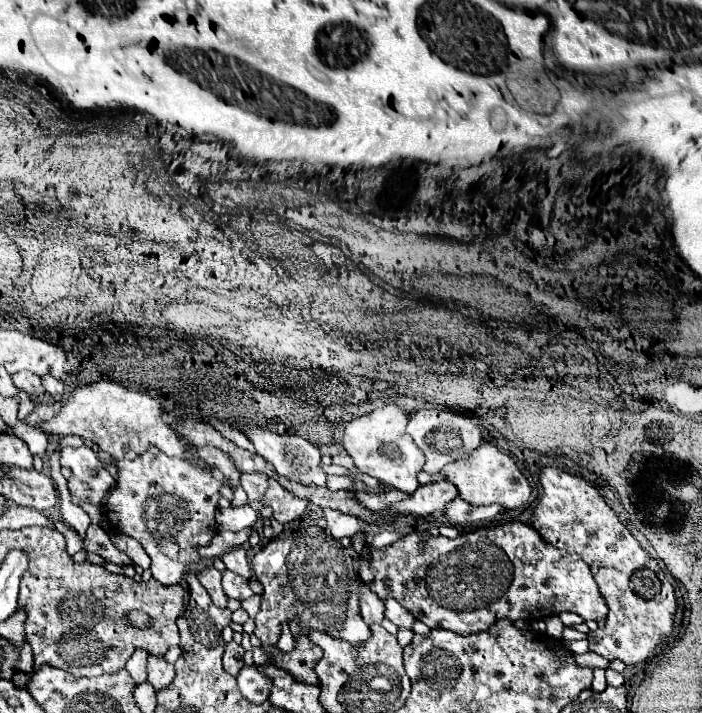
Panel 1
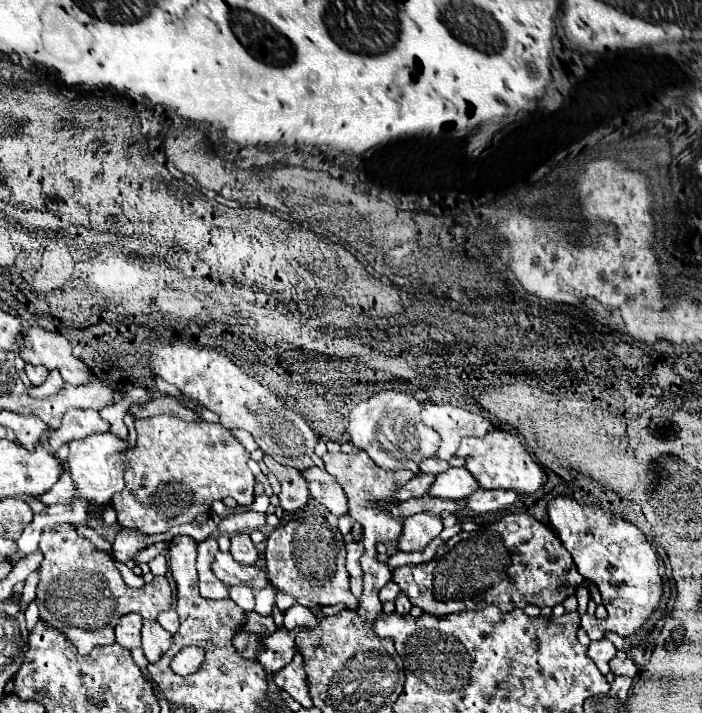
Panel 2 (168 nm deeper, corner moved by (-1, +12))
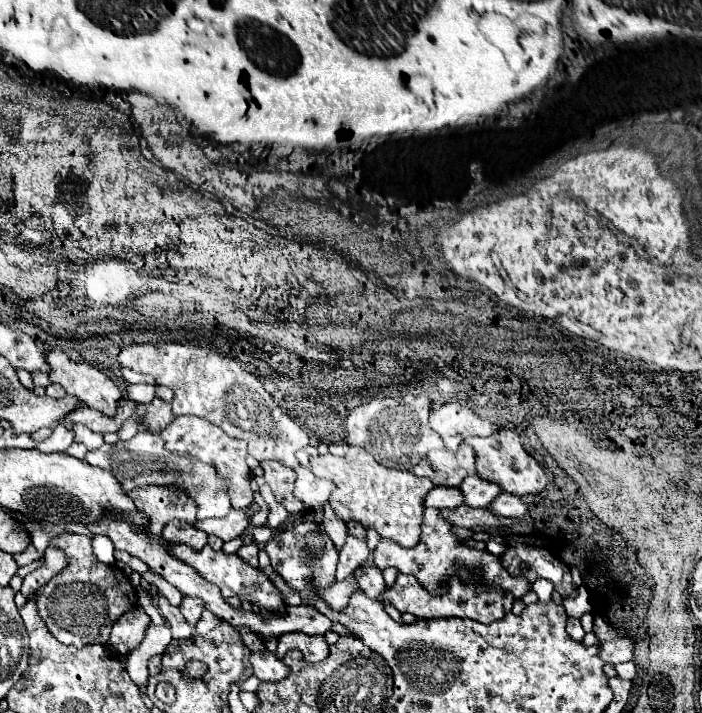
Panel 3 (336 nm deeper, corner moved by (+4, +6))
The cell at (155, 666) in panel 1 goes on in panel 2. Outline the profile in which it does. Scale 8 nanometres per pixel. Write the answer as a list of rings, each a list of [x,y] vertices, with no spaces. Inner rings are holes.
[[[143,620],[143,654],[149,662],[157,662],[171,646],[171,634],[155,620]]]

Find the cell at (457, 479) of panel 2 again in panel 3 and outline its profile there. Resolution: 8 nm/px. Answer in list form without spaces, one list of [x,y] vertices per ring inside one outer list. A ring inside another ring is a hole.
[[[478,476],[464,478],[464,482],[458,488],[464,494],[464,504],[472,508],[486,508],[490,500],[494,500],[498,492],[502,492],[498,490],[498,486],[494,486],[492,482],[482,482]]]

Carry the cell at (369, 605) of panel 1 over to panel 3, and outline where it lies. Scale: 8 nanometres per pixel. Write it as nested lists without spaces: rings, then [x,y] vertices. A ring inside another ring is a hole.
[[[348,536],[344,548],[340,550],[336,580],[344,580],[350,572],[354,572],[358,566],[362,566],[368,560],[368,554],[370,554],[370,550],[366,546],[366,540],[358,540],[354,536]]]

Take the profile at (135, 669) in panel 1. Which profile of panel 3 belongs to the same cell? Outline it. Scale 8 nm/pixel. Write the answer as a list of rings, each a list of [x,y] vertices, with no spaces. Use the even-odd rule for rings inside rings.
[[[138,606],[138,610],[132,610],[130,614],[124,614],[112,630],[112,636],[108,640],[108,648],[112,648],[118,656],[128,654],[140,646],[144,640],[144,632],[150,626],[150,616]]]

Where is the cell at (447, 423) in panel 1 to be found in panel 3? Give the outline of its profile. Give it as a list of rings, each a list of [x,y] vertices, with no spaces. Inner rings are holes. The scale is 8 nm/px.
[[[448,402],[448,404],[432,404],[430,410],[430,428],[440,434],[444,446],[450,452],[458,450],[458,444],[468,436],[490,436],[492,422],[480,418],[468,406]]]

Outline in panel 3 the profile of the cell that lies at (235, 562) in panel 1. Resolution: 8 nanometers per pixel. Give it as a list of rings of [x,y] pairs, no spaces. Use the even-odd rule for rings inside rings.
[[[252,542],[252,544],[242,544],[240,550],[238,550],[238,556],[248,562],[250,566],[258,568],[258,546]]]

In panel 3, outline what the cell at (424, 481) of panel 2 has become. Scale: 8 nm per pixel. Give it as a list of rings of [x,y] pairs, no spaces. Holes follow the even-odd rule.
[[[434,486],[424,498],[426,508],[454,508],[460,504],[464,504],[460,490],[448,486]]]

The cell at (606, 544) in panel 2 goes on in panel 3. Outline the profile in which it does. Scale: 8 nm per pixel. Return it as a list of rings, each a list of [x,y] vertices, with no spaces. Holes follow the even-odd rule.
[[[568,618],[566,632],[570,634],[570,638],[574,638],[574,640],[578,640],[578,642],[584,638],[584,628],[582,628],[580,620],[576,620],[576,618]]]

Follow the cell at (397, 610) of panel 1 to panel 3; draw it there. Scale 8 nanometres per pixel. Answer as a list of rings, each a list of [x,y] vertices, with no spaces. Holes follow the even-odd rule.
[[[366,566],[366,568],[358,570],[356,574],[358,574],[358,586],[360,586],[360,590],[368,598],[380,602],[384,590],[386,590],[386,582],[382,578],[382,572],[376,566]]]

